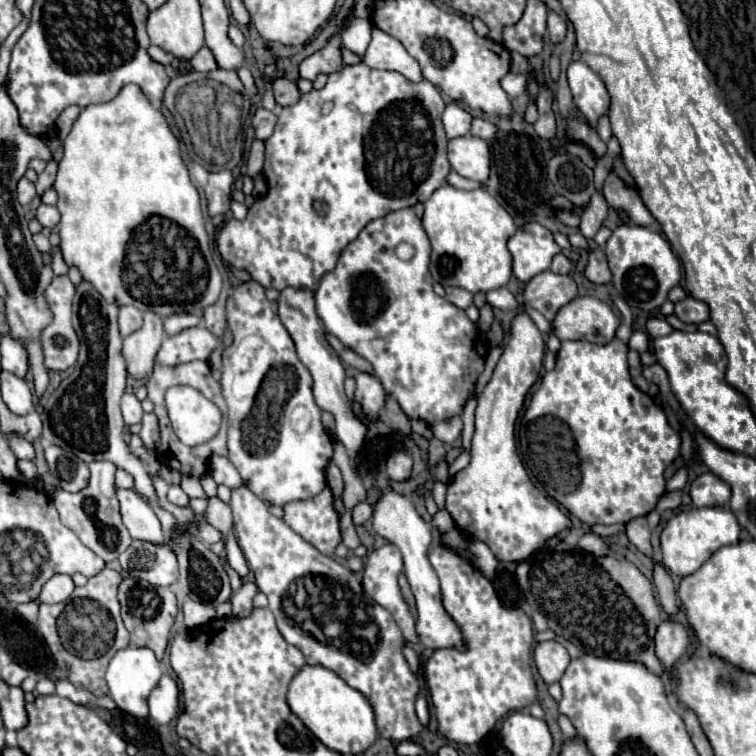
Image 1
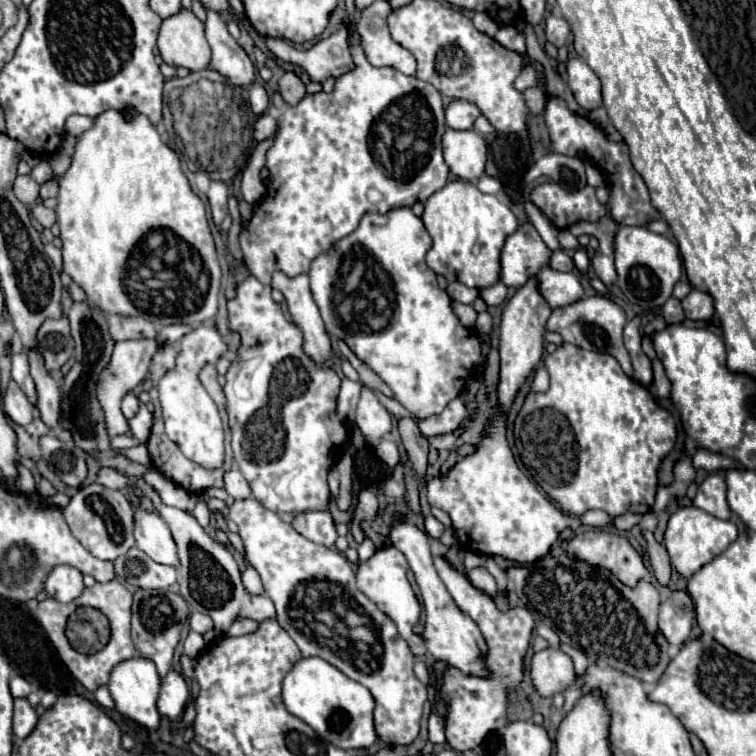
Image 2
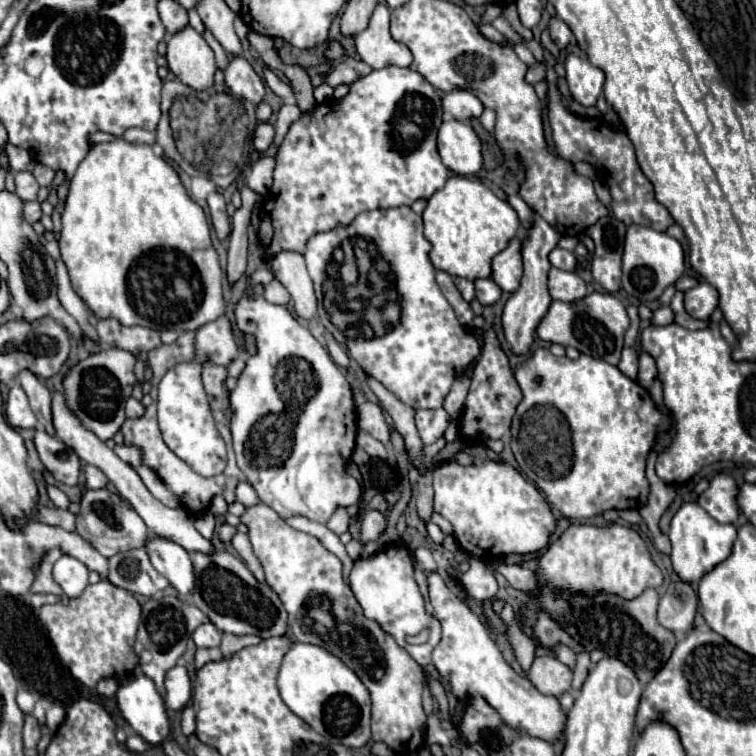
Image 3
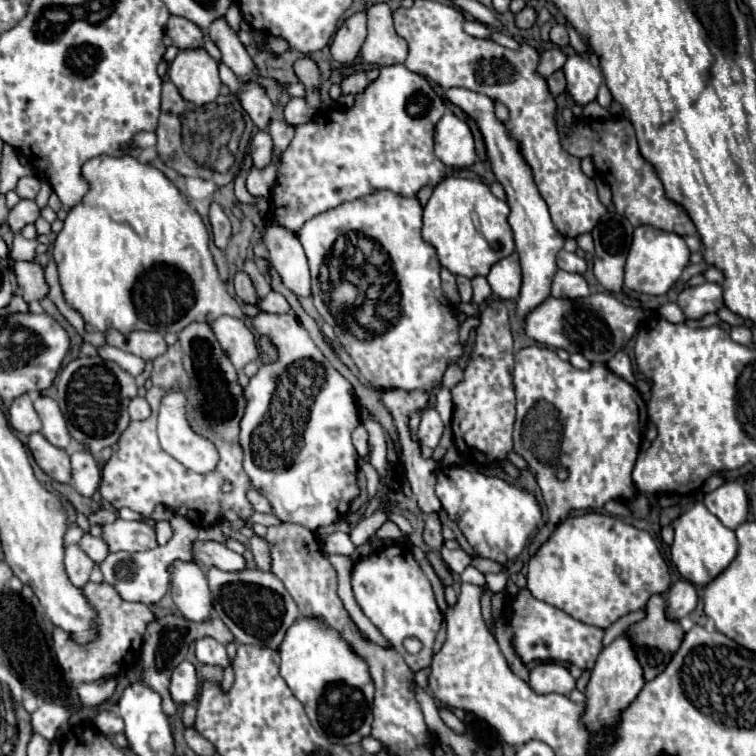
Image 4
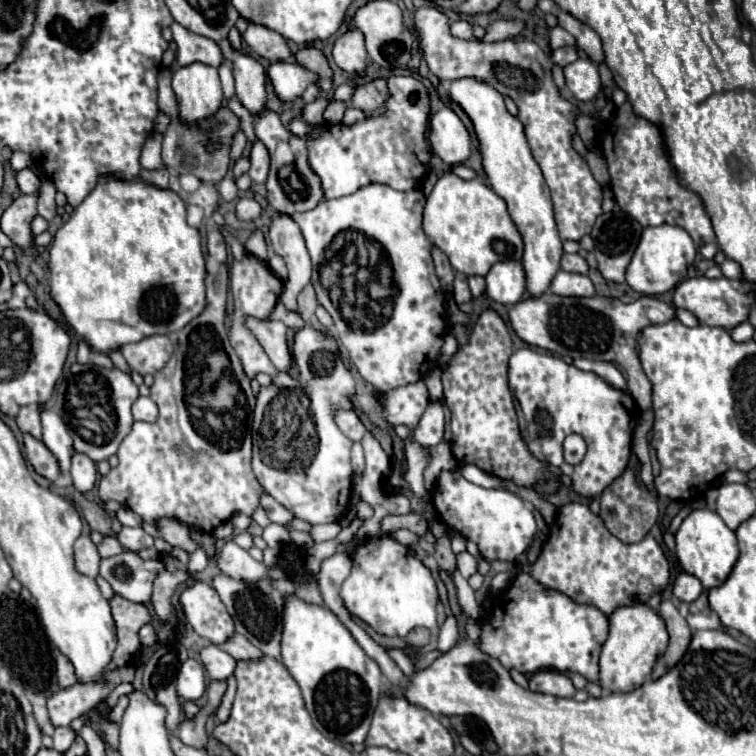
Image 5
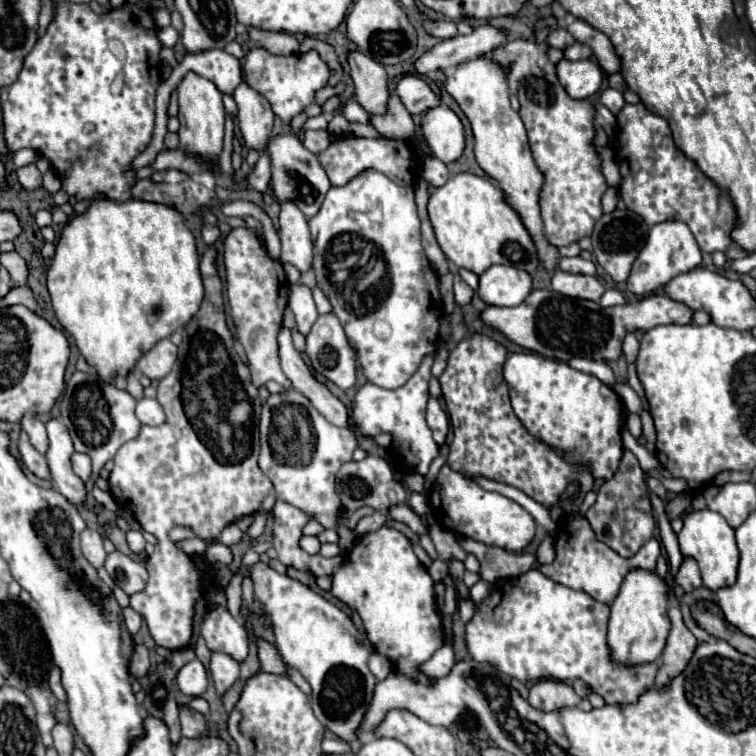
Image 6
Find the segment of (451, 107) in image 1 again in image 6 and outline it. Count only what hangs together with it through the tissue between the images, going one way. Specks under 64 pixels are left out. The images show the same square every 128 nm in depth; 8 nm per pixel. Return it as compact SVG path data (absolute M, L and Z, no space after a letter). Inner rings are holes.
M486 54L476 56L460 66L456 66L454 74L446 78L446 90L448 94L458 102L460 110L466 114L470 120L472 132L474 132L474 156L480 168L494 178L500 188L506 194L508 204L520 214L524 226L532 234L536 248L538 248L538 258L542 260L542 268L552 270L558 264L558 250L548 244L544 238L544 224L540 218L540 206L538 206L538 194L542 188L542 174L534 164L534 158L530 154L528 138L524 124L520 120L520 114L510 108L510 94L508 94L508 66L496 64L492 58Z

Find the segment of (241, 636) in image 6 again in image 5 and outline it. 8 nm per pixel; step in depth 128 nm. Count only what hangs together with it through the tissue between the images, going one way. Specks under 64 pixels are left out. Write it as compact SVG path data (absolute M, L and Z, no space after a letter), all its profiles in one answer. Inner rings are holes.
M196 580L182 592L180 604L186 622L208 642L224 644L234 636L232 616L212 586Z

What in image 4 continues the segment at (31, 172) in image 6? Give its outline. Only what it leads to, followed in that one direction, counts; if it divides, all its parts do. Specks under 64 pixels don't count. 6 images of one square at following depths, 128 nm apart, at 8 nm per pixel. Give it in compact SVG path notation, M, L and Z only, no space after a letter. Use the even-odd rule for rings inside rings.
M24 176L24 178L18 180L16 194L18 194L20 198L30 198L30 200L34 200L36 194L38 194L38 190L40 190L40 182L38 182L34 176Z

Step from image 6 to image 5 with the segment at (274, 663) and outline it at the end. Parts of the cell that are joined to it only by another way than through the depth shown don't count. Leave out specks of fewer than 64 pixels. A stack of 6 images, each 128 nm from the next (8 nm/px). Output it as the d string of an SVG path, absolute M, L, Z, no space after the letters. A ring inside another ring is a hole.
M236 634L228 642L224 642L222 650L228 652L230 656L234 656L236 660L260 660L264 656L254 644L244 640L244 636L240 636L240 634Z

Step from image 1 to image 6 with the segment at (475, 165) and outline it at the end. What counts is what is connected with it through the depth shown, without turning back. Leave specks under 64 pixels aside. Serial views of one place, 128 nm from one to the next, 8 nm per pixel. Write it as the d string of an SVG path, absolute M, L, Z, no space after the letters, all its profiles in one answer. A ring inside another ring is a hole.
M446 106L430 108L422 118L424 138L442 162L454 162L462 156L464 150L464 126L460 118Z

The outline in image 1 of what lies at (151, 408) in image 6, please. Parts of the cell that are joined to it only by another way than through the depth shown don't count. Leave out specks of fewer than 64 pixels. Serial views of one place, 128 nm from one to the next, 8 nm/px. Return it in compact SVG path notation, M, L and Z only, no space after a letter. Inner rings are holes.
M124 394L122 396L122 416L124 416L124 422L128 426L134 426L142 420L144 410L140 406L140 400L134 394Z

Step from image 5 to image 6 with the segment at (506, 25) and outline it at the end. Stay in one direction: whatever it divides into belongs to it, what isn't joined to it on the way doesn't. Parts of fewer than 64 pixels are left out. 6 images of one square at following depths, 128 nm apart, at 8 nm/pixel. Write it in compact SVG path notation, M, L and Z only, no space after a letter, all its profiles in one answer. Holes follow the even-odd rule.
M478 26L468 36L454 36L450 40L442 40L430 50L426 50L420 58L416 58L414 68L418 74L434 72L436 68L458 66L478 54L486 54L500 44L506 42L506 32L496 30L492 26Z

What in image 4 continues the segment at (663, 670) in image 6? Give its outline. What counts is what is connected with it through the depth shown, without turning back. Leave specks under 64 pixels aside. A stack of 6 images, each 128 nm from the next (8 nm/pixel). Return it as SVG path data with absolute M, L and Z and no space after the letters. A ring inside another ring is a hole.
M660 594L652 596L648 600L646 612L648 612L646 618L640 624L630 626L626 630L626 634L630 636L630 640L634 644L634 650L638 654L638 660L640 660L640 664L644 668L644 678L652 680L652 678L656 678L668 666L668 662L676 654L676 650L680 648L680 644L684 640L684 630L680 628L680 624L676 620L668 620L666 618L666 600Z

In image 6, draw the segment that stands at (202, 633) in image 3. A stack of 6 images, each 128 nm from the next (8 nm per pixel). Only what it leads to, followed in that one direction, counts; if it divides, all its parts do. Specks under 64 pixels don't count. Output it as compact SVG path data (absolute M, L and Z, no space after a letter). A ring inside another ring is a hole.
M214 652L210 660L210 672L212 672L216 692L222 696L240 678L240 664L232 660L228 654Z

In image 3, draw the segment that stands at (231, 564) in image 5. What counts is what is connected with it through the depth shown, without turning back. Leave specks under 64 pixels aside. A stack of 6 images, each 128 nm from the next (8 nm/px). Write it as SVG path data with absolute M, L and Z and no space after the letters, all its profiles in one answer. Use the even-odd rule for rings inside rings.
M54 394L54 398L52 398L52 412L54 412L56 436L58 436L64 444L68 444L84 462L88 462L88 464L100 468L100 470L108 476L108 480L114 484L114 488L118 490L118 494L142 516L142 520L146 522L148 530L154 532L154 536L164 538L164 540L172 540L172 542L176 542L176 544L180 544L186 552L202 552L202 554L214 554L214 552L216 552L216 546L212 544L212 540L208 540L208 538L204 538L204 536L198 534L198 530L194 528L194 524L192 524L190 516L186 514L186 510L182 510L182 508L172 510L172 508L166 508L164 504L160 504L160 502L148 492L148 488L144 486L144 482L142 482L142 478L138 476L138 472L136 472L130 464L122 462L96 434L92 434L90 430L86 430L86 428L80 424L80 420L68 410L68 406L66 406L62 394Z

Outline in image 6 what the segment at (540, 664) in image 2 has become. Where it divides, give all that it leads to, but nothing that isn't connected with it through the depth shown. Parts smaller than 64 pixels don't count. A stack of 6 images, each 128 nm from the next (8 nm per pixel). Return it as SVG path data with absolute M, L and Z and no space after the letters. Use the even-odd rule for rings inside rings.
M540 680L530 688L528 702L536 710L552 712L552 710L560 710L566 706L578 706L582 702L582 698L566 682Z

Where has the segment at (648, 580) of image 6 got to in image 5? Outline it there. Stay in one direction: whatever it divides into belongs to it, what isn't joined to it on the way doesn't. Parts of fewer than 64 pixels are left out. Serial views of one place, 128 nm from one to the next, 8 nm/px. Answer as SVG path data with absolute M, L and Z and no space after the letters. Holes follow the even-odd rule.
M632 602L620 606L610 614L610 634L600 654L600 686L608 692L630 692L638 688L646 674L652 672L656 660L668 646L666 624L660 614L646 602Z

